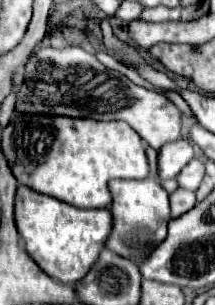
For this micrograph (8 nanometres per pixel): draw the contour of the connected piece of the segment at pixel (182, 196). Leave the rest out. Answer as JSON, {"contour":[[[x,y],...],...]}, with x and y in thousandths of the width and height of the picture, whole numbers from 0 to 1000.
{"contour":[[[823,620],[795,633],[795,705],[833,711],[907,672],[907,633],[870,620]]]}

